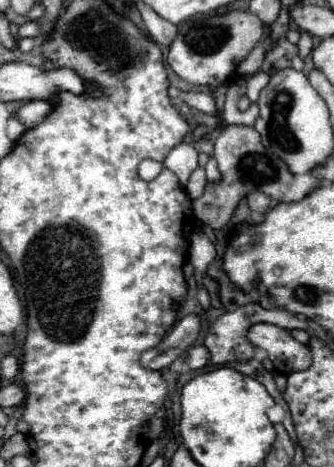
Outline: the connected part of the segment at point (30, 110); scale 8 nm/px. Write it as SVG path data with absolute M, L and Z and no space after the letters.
M34 100L34 102L26 102L22 108L16 110L18 118L24 122L26 128L34 128L40 122L44 122L44 118L50 114L52 104L44 102L44 100Z

